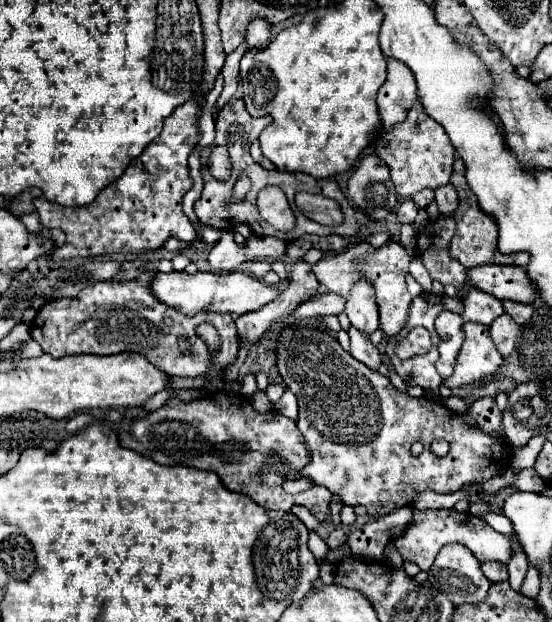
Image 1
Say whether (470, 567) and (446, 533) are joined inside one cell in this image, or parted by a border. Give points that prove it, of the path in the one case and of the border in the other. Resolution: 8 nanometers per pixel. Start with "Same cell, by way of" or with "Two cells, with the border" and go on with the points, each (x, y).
Two cells, with the border (427, 571), (434, 564), (434, 560), (440, 550), (444, 546), (453, 543), (464, 545), (481, 563)

